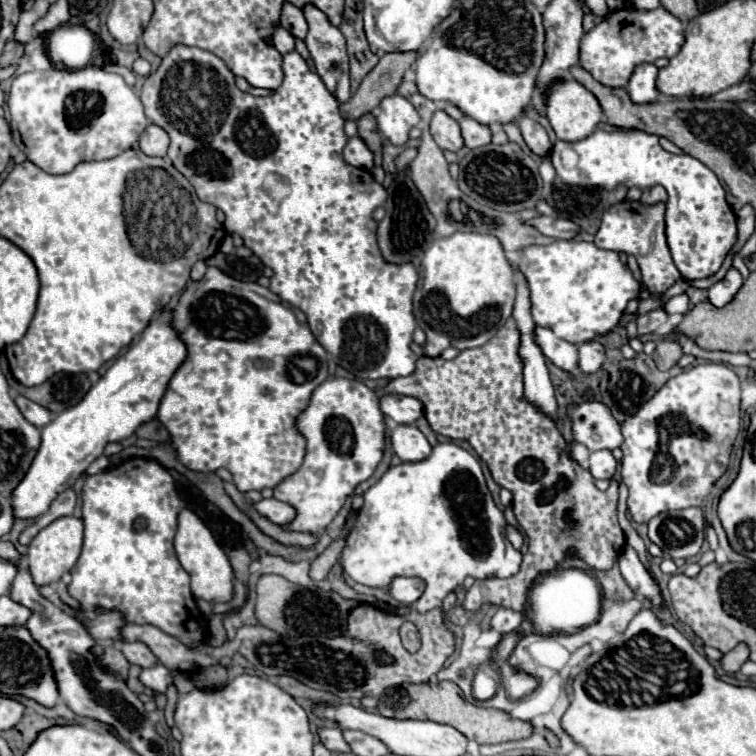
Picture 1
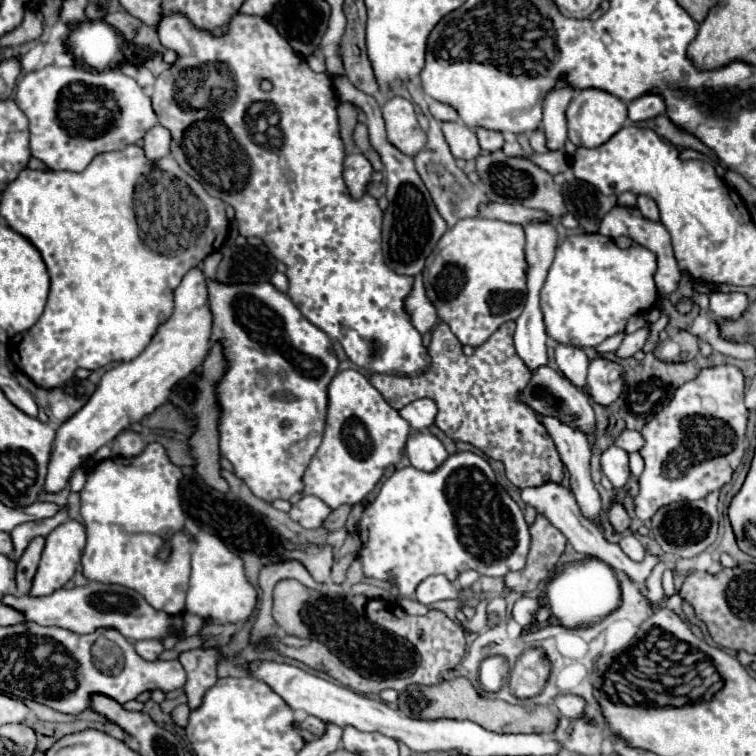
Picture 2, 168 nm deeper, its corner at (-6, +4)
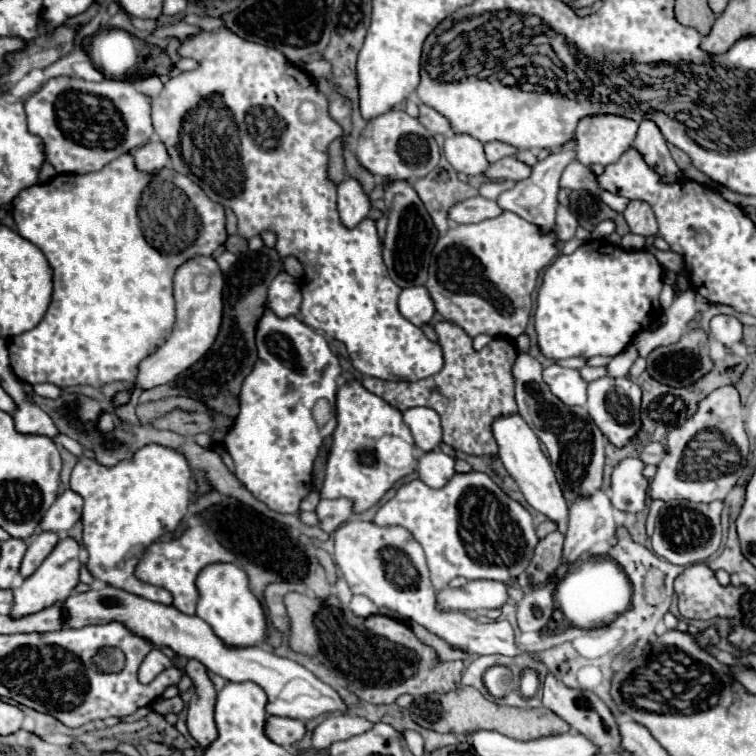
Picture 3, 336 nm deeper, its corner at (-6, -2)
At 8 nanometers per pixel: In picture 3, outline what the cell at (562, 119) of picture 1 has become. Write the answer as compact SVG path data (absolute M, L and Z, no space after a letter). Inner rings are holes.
M601 114L581 118L575 128L577 160L585 166L613 164L629 146L633 146L635 132L637 122L623 116Z

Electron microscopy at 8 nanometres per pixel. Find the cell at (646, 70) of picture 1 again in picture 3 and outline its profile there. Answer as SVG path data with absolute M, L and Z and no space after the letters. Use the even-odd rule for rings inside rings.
M651 120L639 122L639 130L635 136L635 148L643 154L647 164L657 168L657 172L663 176L665 182L679 180L681 170L673 162L667 142L665 142L659 126L655 126L655 122L651 122Z

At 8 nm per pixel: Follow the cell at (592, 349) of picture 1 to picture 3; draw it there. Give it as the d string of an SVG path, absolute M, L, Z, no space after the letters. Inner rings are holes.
M603 376L593 382L589 382L589 400L587 400L587 410L597 424L597 428L615 444L615 446L625 446L631 436L635 436L641 428L639 420L639 406L641 406L641 388L631 382L627 376L625 378L611 378Z

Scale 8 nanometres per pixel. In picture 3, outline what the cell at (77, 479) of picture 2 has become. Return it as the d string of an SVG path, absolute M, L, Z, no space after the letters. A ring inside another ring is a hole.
M65 490L45 512L39 522L39 528L45 532L67 532L81 518L81 508L83 498L73 490Z

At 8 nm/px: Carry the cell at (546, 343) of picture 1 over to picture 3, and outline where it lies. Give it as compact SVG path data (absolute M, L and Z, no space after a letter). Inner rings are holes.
M553 364L545 368L543 378L549 384L551 392L567 406L585 406L587 404L587 382L581 378L579 370Z

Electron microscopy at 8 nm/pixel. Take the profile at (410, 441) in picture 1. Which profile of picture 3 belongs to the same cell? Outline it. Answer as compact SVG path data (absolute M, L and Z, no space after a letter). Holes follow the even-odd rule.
M439 448L427 452L427 454L421 454L421 458L417 460L417 474L419 478L431 486L431 488L441 488L445 486L451 476L455 474L455 468L453 468L453 458L443 454Z

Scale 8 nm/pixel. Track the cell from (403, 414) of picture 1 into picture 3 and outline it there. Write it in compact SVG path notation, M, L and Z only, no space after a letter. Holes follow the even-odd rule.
M409 408L403 412L403 420L409 426L415 444L423 450L429 452L439 446L441 442L441 422L439 414L431 408Z

